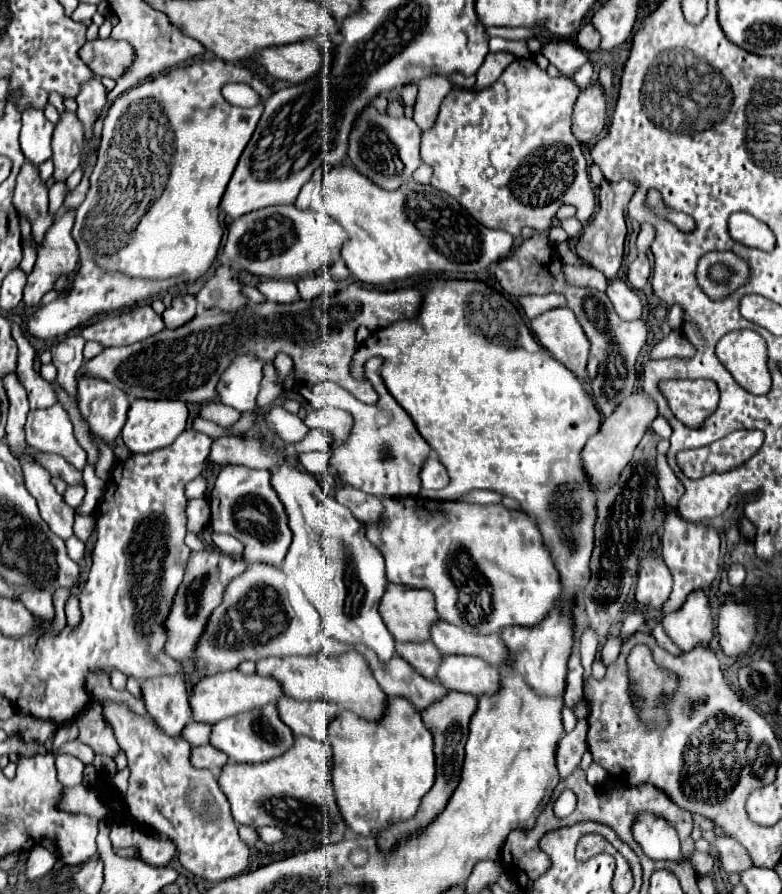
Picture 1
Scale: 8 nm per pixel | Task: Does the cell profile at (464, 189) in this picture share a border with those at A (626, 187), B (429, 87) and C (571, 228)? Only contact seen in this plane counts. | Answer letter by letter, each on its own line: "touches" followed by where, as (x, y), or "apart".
A: touches (593, 212)
B: touches (438, 110)
C: touches (578, 220)

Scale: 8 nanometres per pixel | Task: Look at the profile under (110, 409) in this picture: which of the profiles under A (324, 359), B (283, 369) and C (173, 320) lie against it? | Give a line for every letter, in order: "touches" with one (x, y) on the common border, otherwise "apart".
A: touches (108, 382)
B: apart
C: apart

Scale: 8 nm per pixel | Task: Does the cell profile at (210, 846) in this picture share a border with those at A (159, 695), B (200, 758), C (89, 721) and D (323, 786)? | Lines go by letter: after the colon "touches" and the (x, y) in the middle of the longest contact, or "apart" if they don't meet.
A: touches (161, 728)
B: touches (208, 770)
C: touches (111, 728)
D: touches (227, 801)

